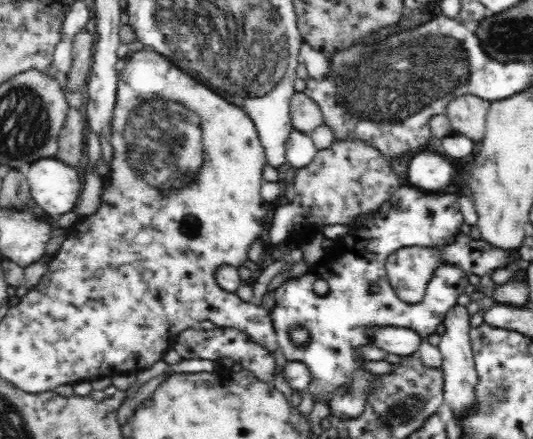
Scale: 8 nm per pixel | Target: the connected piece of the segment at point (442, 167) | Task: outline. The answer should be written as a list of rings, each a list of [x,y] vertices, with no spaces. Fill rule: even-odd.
[[[424,150],[412,154],[412,158],[408,158],[404,168],[410,184],[424,190],[436,190],[436,192],[446,188],[455,174],[454,165],[441,154],[432,154]]]

